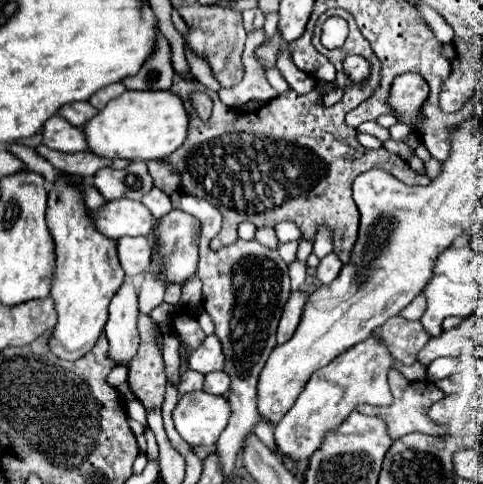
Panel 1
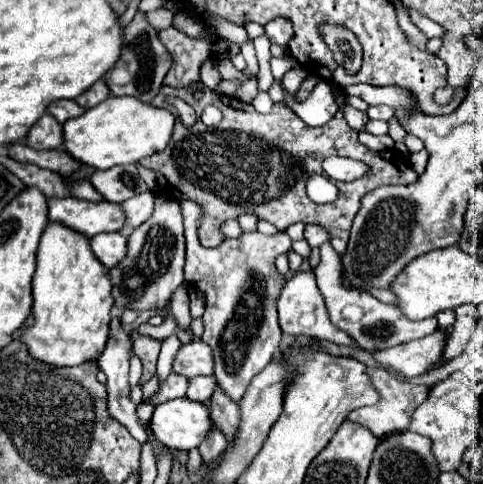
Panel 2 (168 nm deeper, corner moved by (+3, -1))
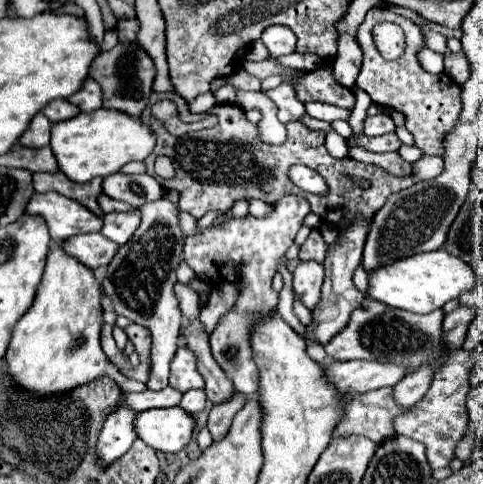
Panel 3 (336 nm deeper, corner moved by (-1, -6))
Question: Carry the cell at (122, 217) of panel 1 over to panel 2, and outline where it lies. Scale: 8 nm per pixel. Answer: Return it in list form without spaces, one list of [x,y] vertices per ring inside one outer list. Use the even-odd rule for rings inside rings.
[[[74,197],[48,199],[48,217],[50,221],[60,221],[86,237],[94,237],[104,231],[122,231],[126,221],[122,205],[110,201],[90,203]]]

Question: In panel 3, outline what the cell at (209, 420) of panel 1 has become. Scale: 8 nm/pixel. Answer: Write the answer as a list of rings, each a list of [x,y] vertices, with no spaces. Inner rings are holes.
[[[180,406],[136,412],[134,430],[156,452],[180,452],[192,438],[194,418]]]

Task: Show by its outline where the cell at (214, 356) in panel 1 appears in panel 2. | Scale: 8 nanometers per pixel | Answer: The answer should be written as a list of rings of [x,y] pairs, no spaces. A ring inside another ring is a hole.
[[[190,341],[182,345],[174,361],[174,373],[180,373],[188,379],[196,375],[212,375],[214,373],[212,349],[208,349],[204,341]]]

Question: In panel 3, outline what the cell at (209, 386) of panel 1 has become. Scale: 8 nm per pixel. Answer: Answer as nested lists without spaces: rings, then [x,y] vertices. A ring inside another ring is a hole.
[[[190,390],[182,396],[180,406],[188,412],[188,414],[196,414],[200,410],[204,410],[206,406],[206,392],[204,390]]]

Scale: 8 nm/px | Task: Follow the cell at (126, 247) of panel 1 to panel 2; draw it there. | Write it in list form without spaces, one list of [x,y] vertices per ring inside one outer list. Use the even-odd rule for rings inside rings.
[[[116,231],[116,233],[100,233],[96,237],[90,239],[90,245],[92,245],[92,251],[94,255],[108,267],[112,269],[112,265],[120,263],[124,259],[124,253],[126,251],[126,245],[128,245],[128,239],[124,233]]]

